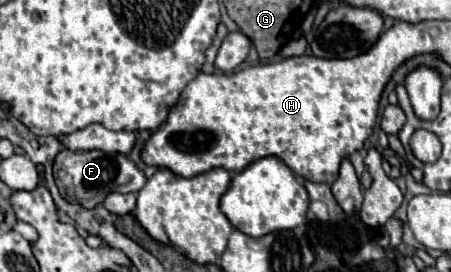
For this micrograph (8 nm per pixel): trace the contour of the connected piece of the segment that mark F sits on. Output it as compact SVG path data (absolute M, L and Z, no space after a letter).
M61 151L55 159L55 169L67 173L71 177L71 187L67 187L67 193L71 197L77 199L79 205L87 207L87 209L93 209L97 205L101 205L103 197L107 197L107 193L115 191L115 187L109 187L109 185L125 185L129 183L131 179L135 183L141 183L145 185L145 175L143 171L127 157L127 155L121 155L121 153L105 153L105 151Z

